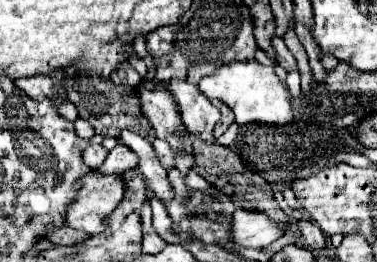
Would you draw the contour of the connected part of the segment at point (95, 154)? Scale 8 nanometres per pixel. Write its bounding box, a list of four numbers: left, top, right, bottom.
[82,145,106,169]

